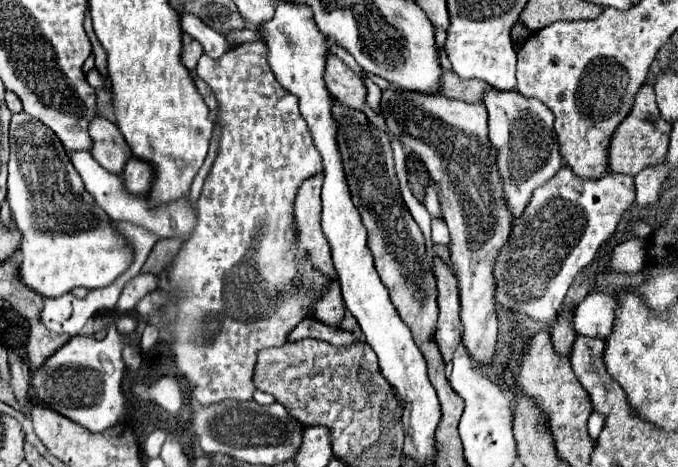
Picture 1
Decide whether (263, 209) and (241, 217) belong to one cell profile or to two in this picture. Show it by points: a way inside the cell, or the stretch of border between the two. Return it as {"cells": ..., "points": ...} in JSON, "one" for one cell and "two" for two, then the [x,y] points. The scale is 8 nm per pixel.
{"cells":"one","points":[[252,212]]}

